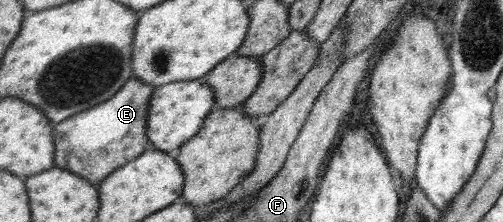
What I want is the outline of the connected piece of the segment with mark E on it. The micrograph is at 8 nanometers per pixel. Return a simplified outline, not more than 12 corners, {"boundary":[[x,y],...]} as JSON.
{"boundary":[[131,77],[53,128],[54,167],[97,186],[149,148]]}

